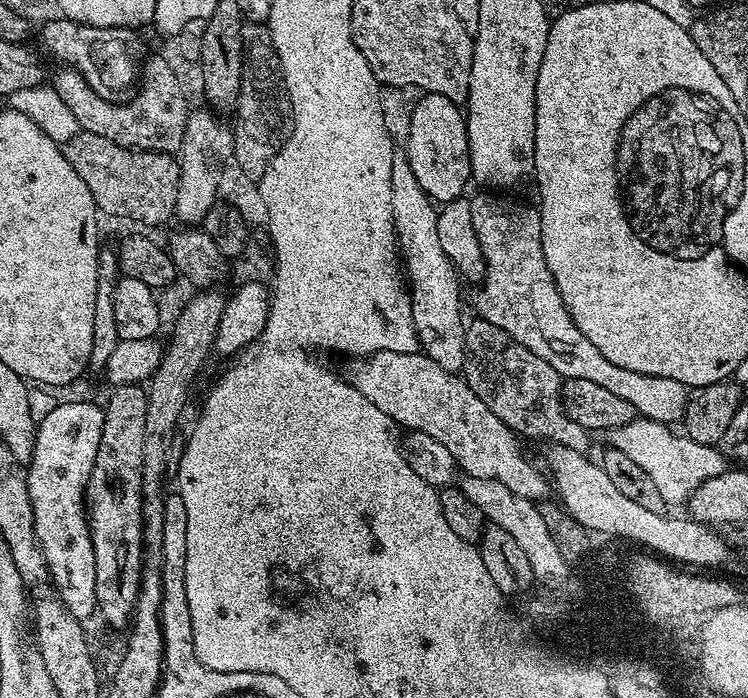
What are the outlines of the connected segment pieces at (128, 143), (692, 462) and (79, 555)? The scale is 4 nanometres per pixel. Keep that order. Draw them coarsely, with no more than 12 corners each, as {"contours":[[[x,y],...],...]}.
{"contours":[[[161,54],[140,93],[100,96],[75,70],[56,95],[79,127],[123,148],[176,154],[189,93]],[[637,418],[606,440],[683,505],[726,470],[719,447]],[[57,403],[26,468],[51,587],[96,612],[86,493],[99,403]]]}

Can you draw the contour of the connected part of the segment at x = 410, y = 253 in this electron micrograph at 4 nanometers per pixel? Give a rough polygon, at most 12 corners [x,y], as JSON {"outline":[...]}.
{"outline":[[392,153],[390,210],[419,351],[464,366],[462,280],[408,153]]}

